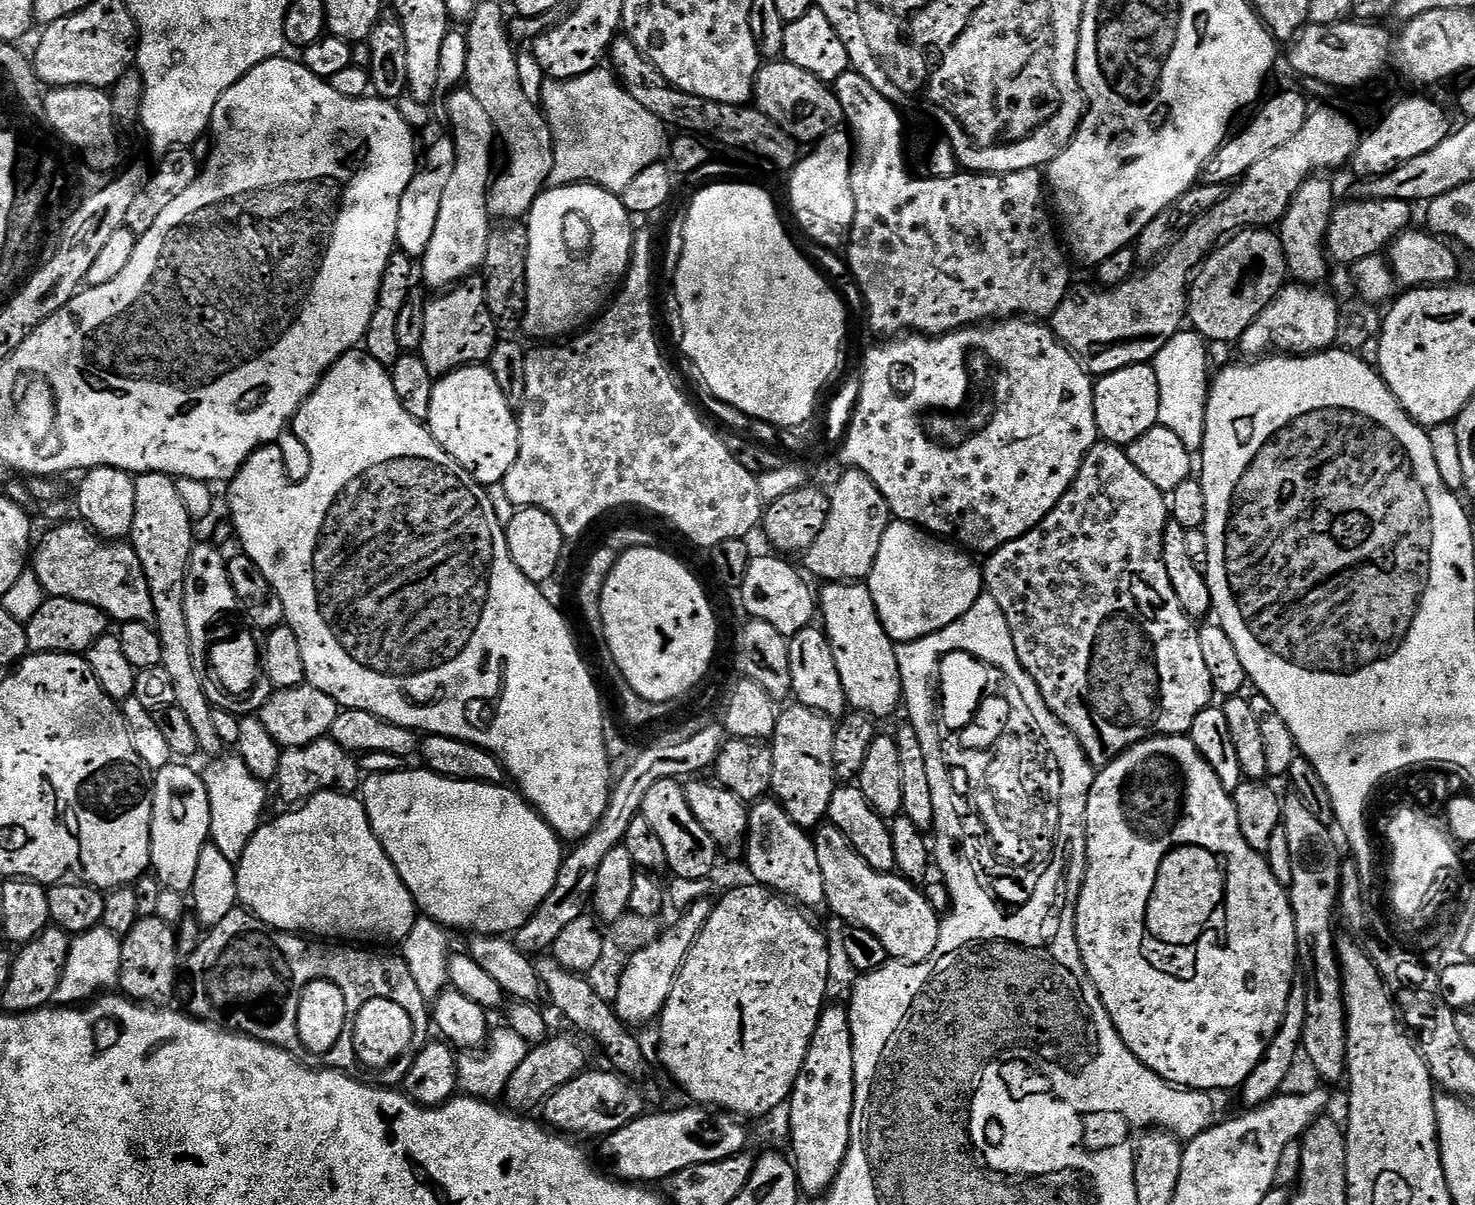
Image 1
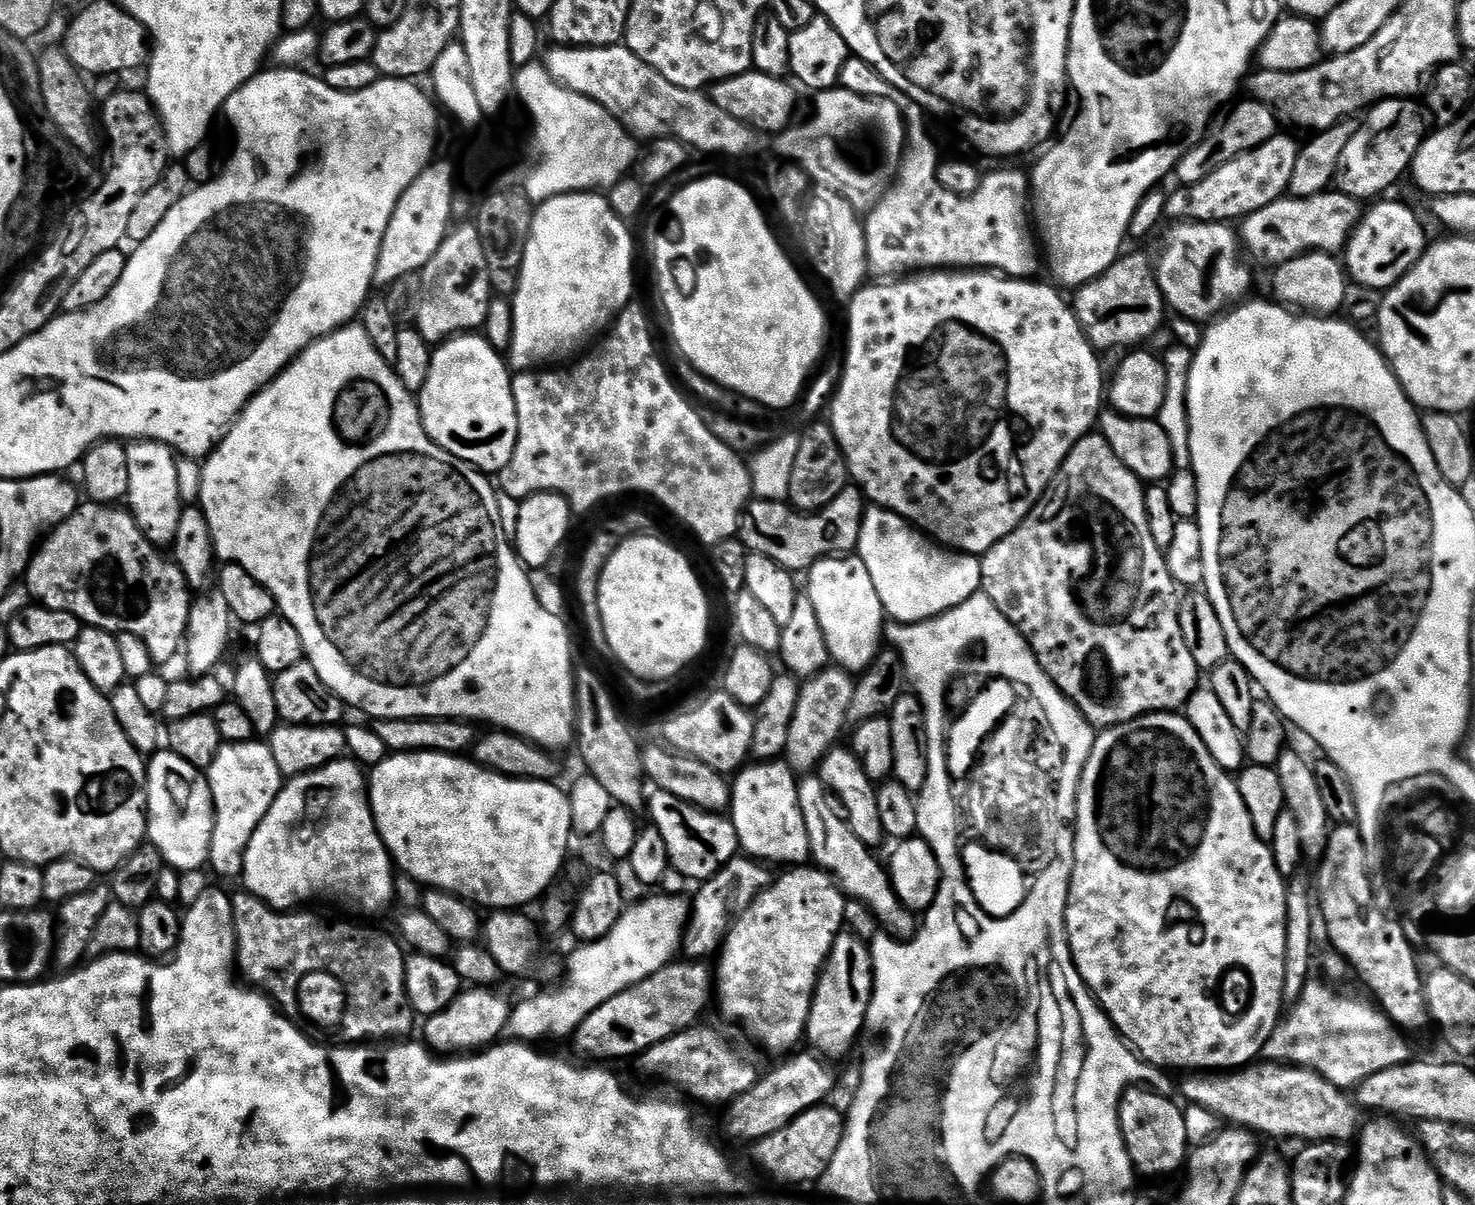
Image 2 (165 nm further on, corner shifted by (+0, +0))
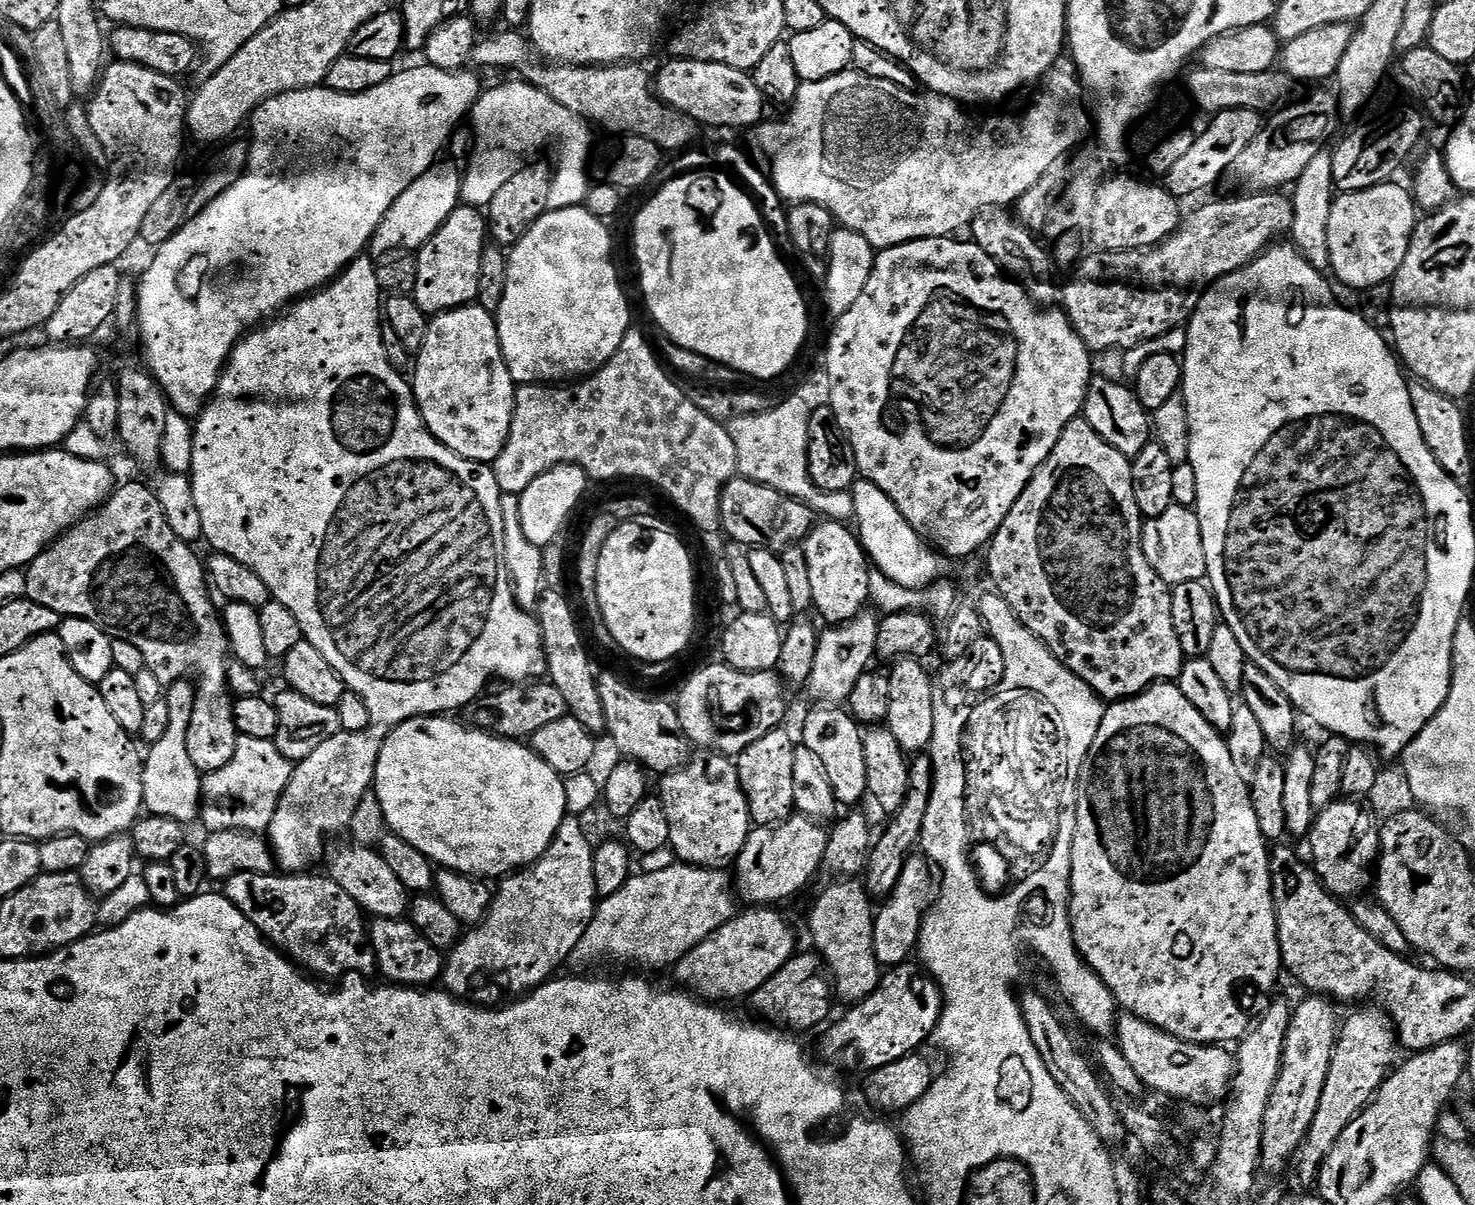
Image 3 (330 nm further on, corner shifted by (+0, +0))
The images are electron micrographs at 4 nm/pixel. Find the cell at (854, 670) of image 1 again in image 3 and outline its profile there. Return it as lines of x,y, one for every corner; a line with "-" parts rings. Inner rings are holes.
820,522
813,527
812,533
803,540
802,547
806,554
806,566
810,566
810,590
815,611
820,611
829,625
846,624
865,611
864,603
869,603
868,573
870,561
860,545
857,533
851,527
840,522

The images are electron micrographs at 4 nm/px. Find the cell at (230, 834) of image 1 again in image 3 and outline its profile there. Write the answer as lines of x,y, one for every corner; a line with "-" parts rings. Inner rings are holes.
239,735
234,758
221,770
205,775
201,791
205,798
200,820
209,833
245,831
262,834
273,820
281,794
292,777
293,763
278,750
275,741

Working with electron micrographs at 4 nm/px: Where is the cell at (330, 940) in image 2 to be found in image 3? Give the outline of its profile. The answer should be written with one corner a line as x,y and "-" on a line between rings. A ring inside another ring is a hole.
240,872
223,881
222,895
254,925
273,948
313,977
344,976
347,972
368,972
377,967
376,955
366,931
366,916
354,898
327,874
258,874

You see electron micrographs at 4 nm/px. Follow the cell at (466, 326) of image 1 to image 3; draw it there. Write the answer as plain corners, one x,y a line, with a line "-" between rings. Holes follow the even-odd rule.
461,206
415,253
417,284
411,297
429,317
439,316
455,308
477,303
479,278
486,257
484,243
489,243
489,222
479,207

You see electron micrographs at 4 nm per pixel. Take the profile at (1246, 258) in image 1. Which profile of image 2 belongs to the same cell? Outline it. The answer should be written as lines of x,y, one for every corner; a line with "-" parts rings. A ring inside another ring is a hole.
1176,222
1171,227
1164,236
1164,249
1160,252
1160,261
1157,259
1154,264
1156,281
1160,283
1167,307
1171,311
1173,308
1178,315
1185,316
1188,320
1211,322
1241,303
1251,293
1248,291
1252,288
1252,272
1248,269
1249,261
1242,251
1242,241
1235,227
1227,223
1199,222

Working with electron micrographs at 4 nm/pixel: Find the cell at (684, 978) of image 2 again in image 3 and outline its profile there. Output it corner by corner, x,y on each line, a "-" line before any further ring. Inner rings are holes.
752,906
744,911
748,912
741,911
734,915
720,929
714,930
708,939
694,946
675,963
676,980
680,983
677,985
683,986
691,995
705,1002
740,1000
743,996
744,999
751,998
762,985
770,982
770,978
774,978
774,974
778,974
778,970
782,970
782,966
786,966
788,960
797,955
796,936
792,933
791,926
784,921
783,914
776,912
780,910
772,906

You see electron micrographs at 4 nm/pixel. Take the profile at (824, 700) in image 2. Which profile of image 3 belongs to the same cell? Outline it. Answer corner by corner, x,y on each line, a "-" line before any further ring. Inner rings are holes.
858,615
846,624
829,627
829,632
819,633
818,650
814,654
814,670
810,670
806,691
821,705
843,705
854,690
858,678
862,678
869,671
871,664
868,663
877,659
876,643
880,620
868,615

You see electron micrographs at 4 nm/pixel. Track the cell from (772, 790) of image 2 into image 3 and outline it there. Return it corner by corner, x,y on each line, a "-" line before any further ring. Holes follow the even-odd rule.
781,726
770,730
770,734
758,738
754,746
741,752
734,760
735,770
740,775
740,787
748,799
748,812
756,826
781,824
793,815
796,807
796,744
786,729
787,727

